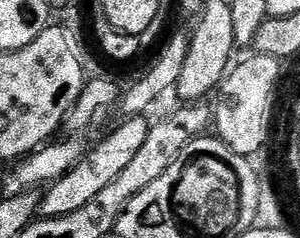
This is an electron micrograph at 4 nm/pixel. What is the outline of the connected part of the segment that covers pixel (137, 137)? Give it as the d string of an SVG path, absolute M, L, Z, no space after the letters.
M135 115L126 118L126 123L121 123L110 135L105 135L97 144L86 150L85 156L72 167L63 177L54 179L51 186L42 194L39 199L39 215L42 219L54 219L55 217L67 217L67 213L75 213L91 201L91 197L101 192L105 186L111 185L123 168L139 154L143 141L147 141L147 133L151 126L150 120L145 115Z

